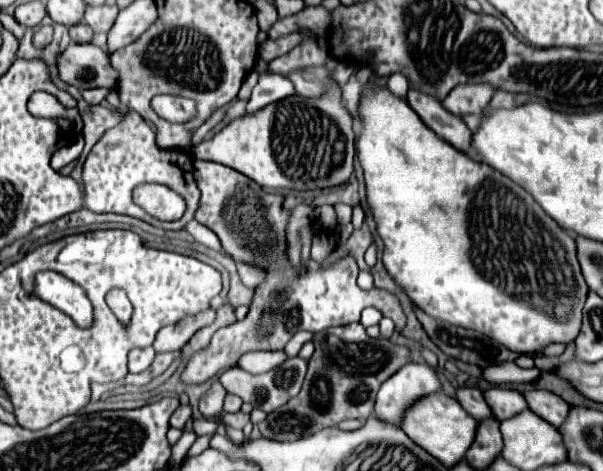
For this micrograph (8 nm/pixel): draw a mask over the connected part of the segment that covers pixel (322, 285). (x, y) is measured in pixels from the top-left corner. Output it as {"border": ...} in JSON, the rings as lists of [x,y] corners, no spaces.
{"border":[[[195,161],[195,181],[201,191],[201,203],[195,219],[217,233],[223,249],[233,259],[267,269],[267,279],[257,287],[247,317],[233,325],[221,327],[205,349],[199,349],[191,355],[187,367],[181,373],[185,385],[201,385],[209,381],[221,369],[235,367],[249,351],[283,349],[295,331],[305,329],[317,333],[329,327],[341,327],[345,323],[359,321],[365,307],[379,309],[385,317],[395,321],[397,331],[403,329],[405,315],[397,297],[377,287],[363,291],[357,285],[359,269],[353,259],[347,257],[327,269],[321,269],[319,263],[309,259],[305,273],[293,271],[285,257],[285,225],[289,211],[283,209],[283,195],[267,193],[239,171],[209,161]]]}

